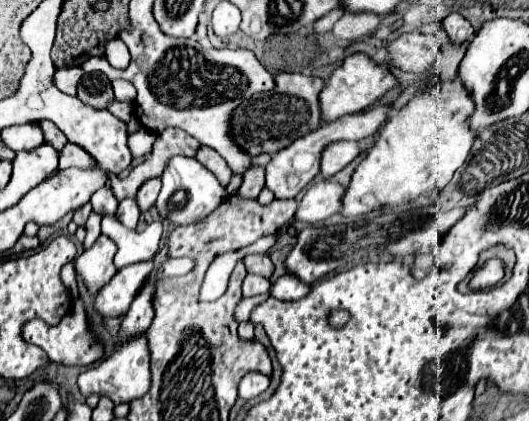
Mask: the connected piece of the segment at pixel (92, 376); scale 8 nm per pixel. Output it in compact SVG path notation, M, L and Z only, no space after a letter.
M135 337L127 343L117 345L111 357L99 361L93 369L79 375L79 391L81 395L103 395L109 397L115 405L117 403L129 403L135 397L141 397L149 391L151 373L149 373L149 349L145 337Z

